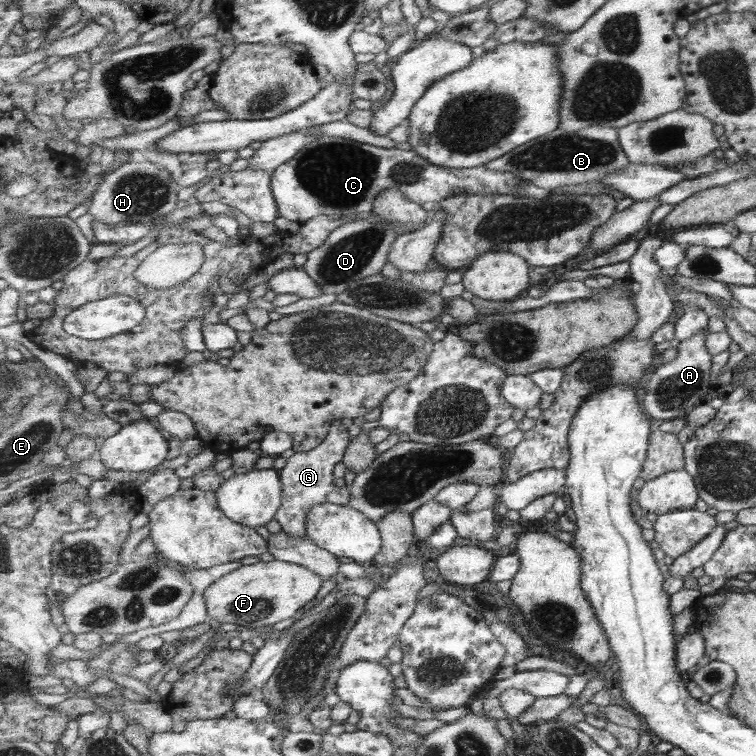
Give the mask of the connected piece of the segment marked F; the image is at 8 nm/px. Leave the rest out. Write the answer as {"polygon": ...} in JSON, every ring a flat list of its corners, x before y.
{"polygon":[[274,559,271,562,261,562,241,566,235,572,216,580,205,591,207,612,210,618,227,624,236,624,243,629,271,626,291,616,306,607,307,602,314,600,323,586,324,578,308,567,283,562]]}

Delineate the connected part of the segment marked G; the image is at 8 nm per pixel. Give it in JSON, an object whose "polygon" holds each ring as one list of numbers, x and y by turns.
{"polygon":[[341,420,336,421,329,429,327,439,317,448,306,452,295,452,280,470,281,483,284,484,284,501,277,512,275,520,281,529,291,536,306,536,308,512,313,506,332,503,341,506,350,504,352,494,347,488,335,486,333,470,344,461,351,445,351,434,343,428]]}

